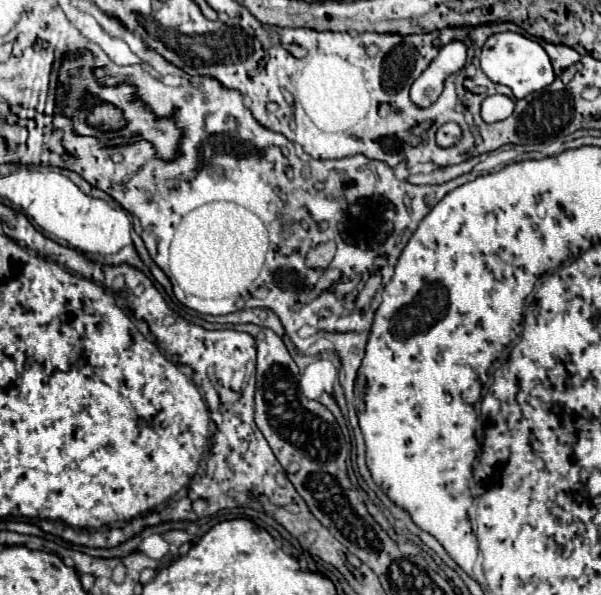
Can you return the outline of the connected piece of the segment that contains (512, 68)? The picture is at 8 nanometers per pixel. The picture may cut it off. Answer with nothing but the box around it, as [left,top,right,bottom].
[480,32,554,98]

